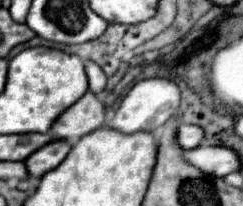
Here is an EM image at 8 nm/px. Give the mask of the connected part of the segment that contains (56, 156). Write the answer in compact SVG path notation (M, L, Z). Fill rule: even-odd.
M67 140L49 142L49 144L41 146L37 152L33 152L33 156L29 156L29 160L25 160L25 166L31 176L41 178L45 172L57 168L65 160L69 150L71 150L71 144Z

